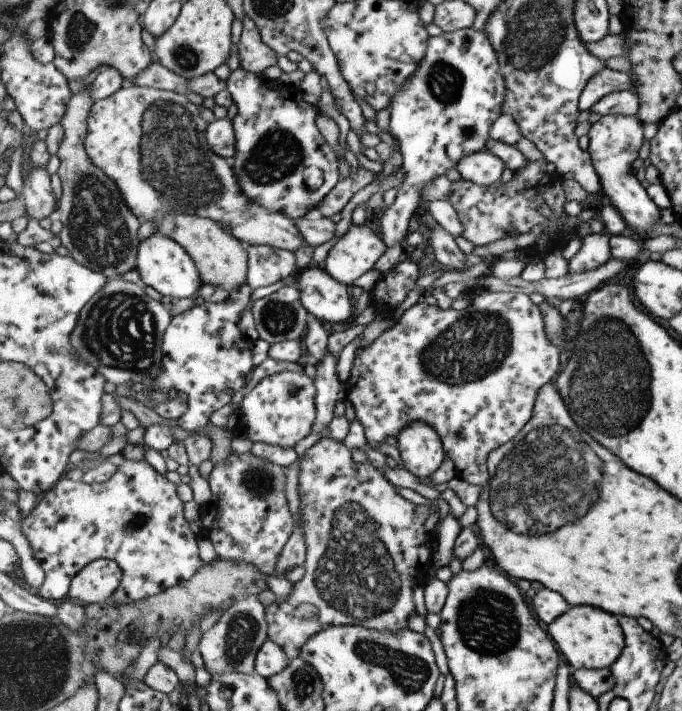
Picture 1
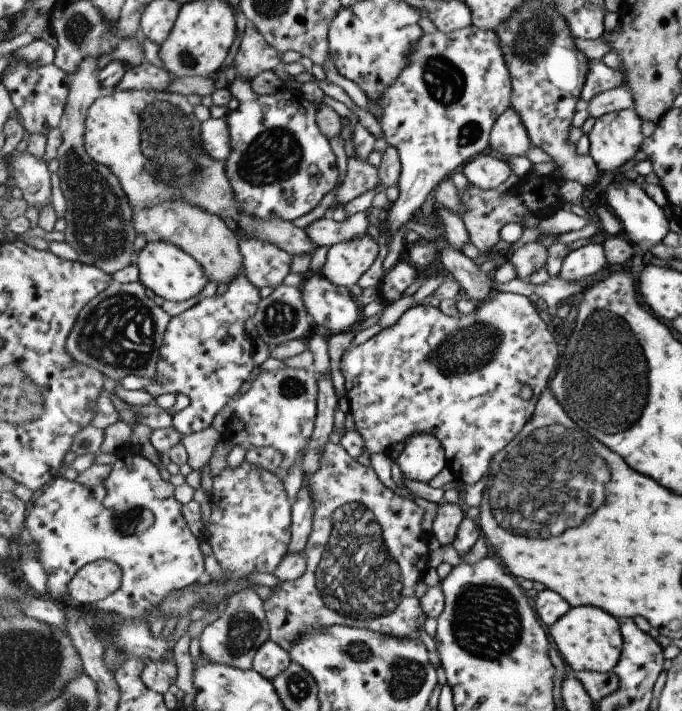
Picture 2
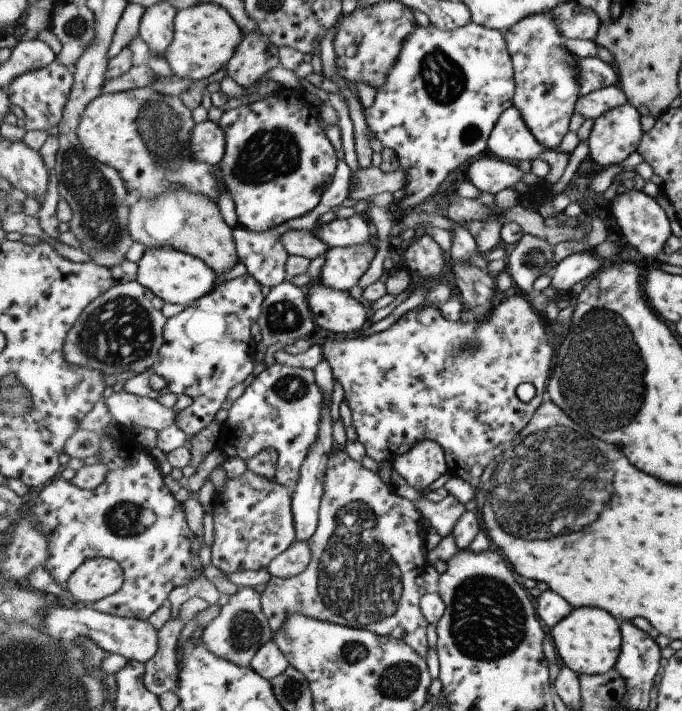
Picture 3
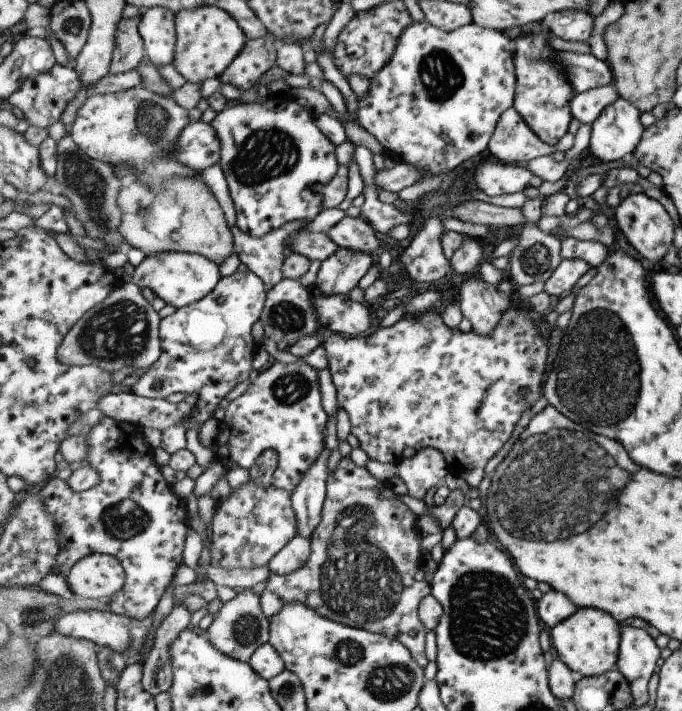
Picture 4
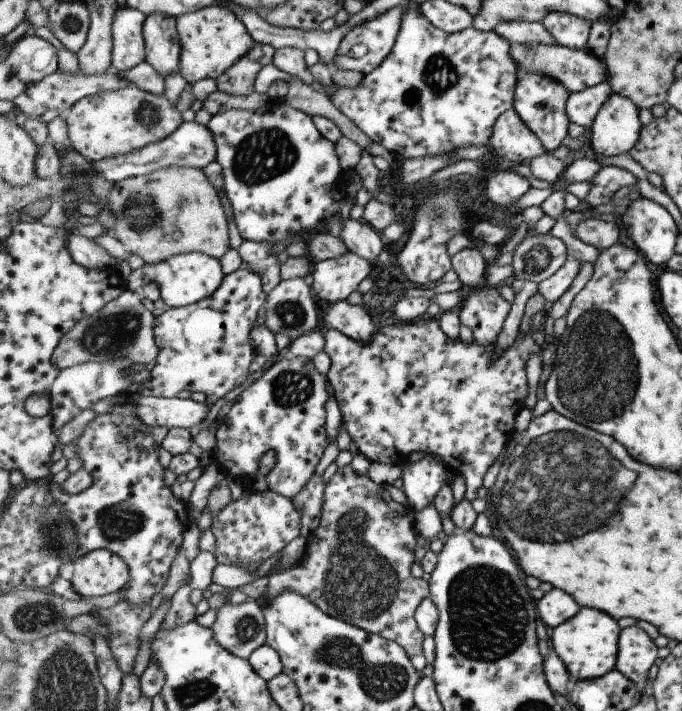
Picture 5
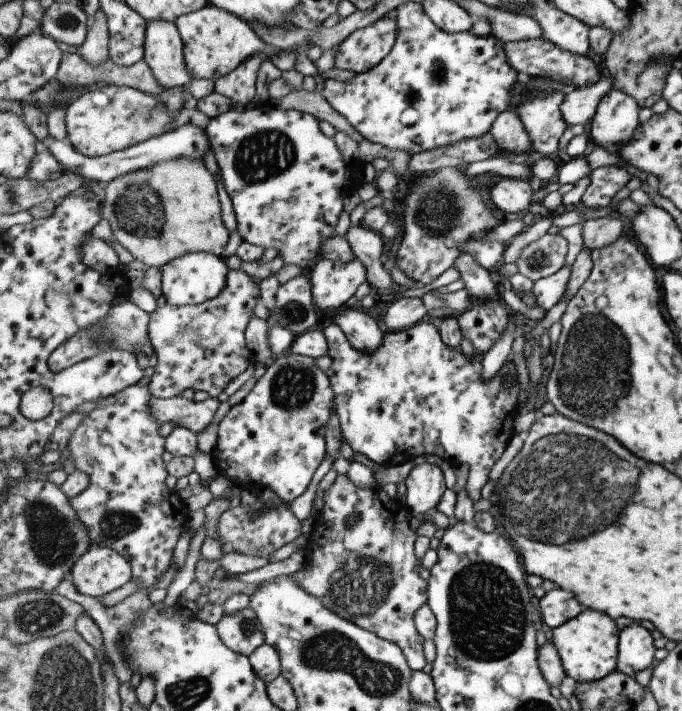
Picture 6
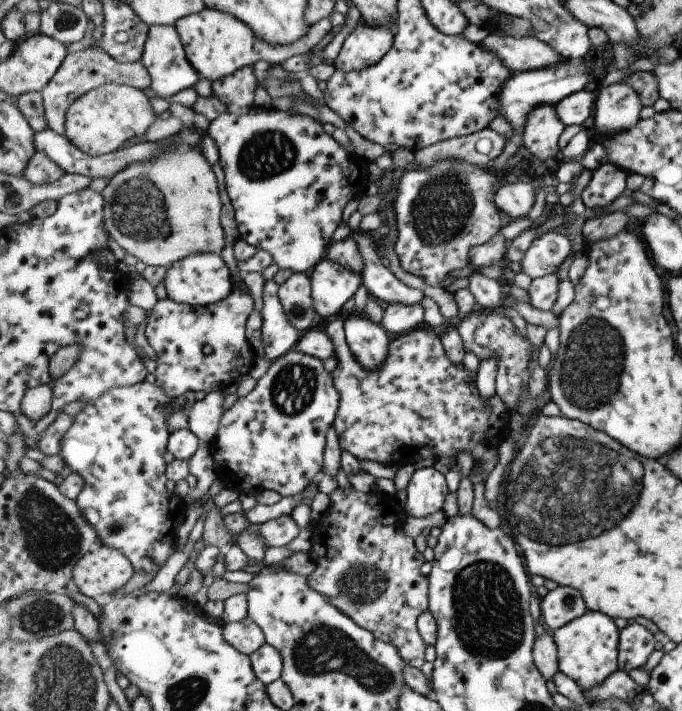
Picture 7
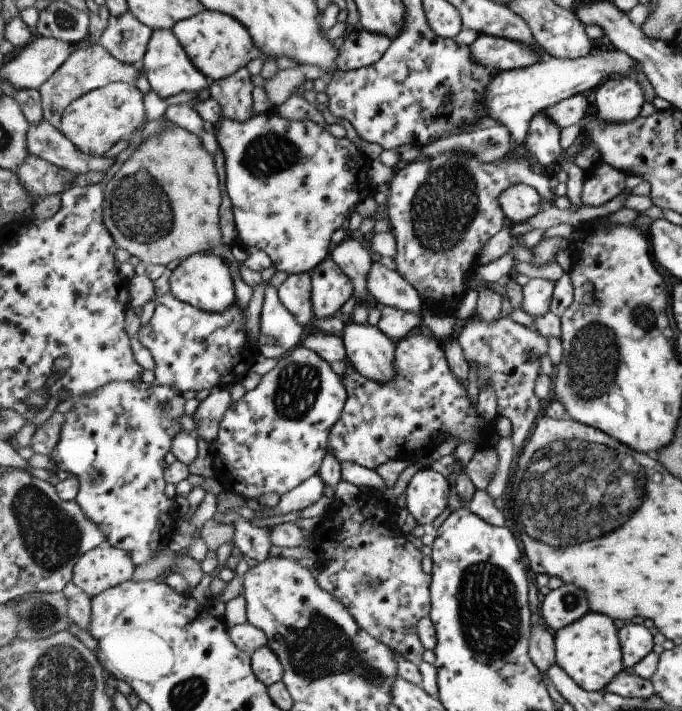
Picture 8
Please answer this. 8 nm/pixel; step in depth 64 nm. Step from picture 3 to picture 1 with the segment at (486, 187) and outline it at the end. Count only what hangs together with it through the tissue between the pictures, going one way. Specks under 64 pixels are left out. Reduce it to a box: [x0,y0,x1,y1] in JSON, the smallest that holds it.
[456,149,506,187]

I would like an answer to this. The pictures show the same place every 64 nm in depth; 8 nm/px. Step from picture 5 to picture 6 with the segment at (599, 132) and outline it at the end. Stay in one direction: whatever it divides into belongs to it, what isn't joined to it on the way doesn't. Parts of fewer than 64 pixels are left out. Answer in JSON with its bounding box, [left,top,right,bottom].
[588,87,641,153]

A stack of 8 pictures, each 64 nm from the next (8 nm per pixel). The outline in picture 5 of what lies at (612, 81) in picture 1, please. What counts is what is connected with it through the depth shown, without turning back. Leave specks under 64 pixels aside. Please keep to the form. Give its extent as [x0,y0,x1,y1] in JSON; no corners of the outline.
[511,44,610,93]

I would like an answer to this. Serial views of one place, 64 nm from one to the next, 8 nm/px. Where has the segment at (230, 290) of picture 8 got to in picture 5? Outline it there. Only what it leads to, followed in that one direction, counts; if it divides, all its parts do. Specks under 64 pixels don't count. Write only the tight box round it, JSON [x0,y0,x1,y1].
[125,253,226,308]

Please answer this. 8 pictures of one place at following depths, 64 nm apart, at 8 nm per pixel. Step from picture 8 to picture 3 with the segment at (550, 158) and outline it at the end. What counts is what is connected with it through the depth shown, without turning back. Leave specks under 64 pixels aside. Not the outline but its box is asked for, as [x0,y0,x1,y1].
[505,13,581,151]

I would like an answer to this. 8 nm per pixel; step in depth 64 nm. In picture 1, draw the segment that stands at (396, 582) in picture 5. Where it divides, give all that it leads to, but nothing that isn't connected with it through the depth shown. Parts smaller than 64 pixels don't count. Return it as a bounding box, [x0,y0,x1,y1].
[266,436,435,660]

